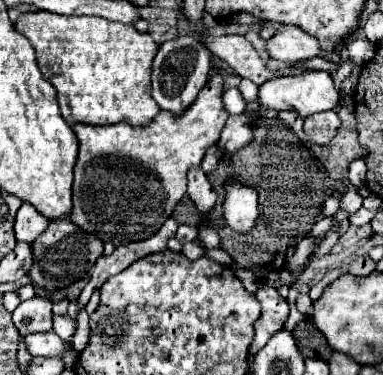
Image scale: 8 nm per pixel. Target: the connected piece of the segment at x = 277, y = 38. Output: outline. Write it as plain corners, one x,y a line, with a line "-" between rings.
280,25
276,29
276,35
266,43
266,47
272,59
284,63
326,57
326,53
320,49
320,43
306,31
298,29
296,25

